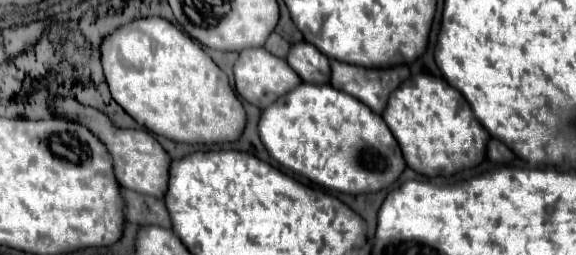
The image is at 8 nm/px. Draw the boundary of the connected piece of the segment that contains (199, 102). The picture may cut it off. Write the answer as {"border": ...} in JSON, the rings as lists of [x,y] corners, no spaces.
{"border":[[[136,19],[118,27],[102,43],[102,67],[114,101],[142,127],[166,139],[188,145],[220,145],[240,139],[246,127],[246,111],[242,101],[230,87],[228,75],[210,59],[210,55],[182,29],[166,19]]]}

